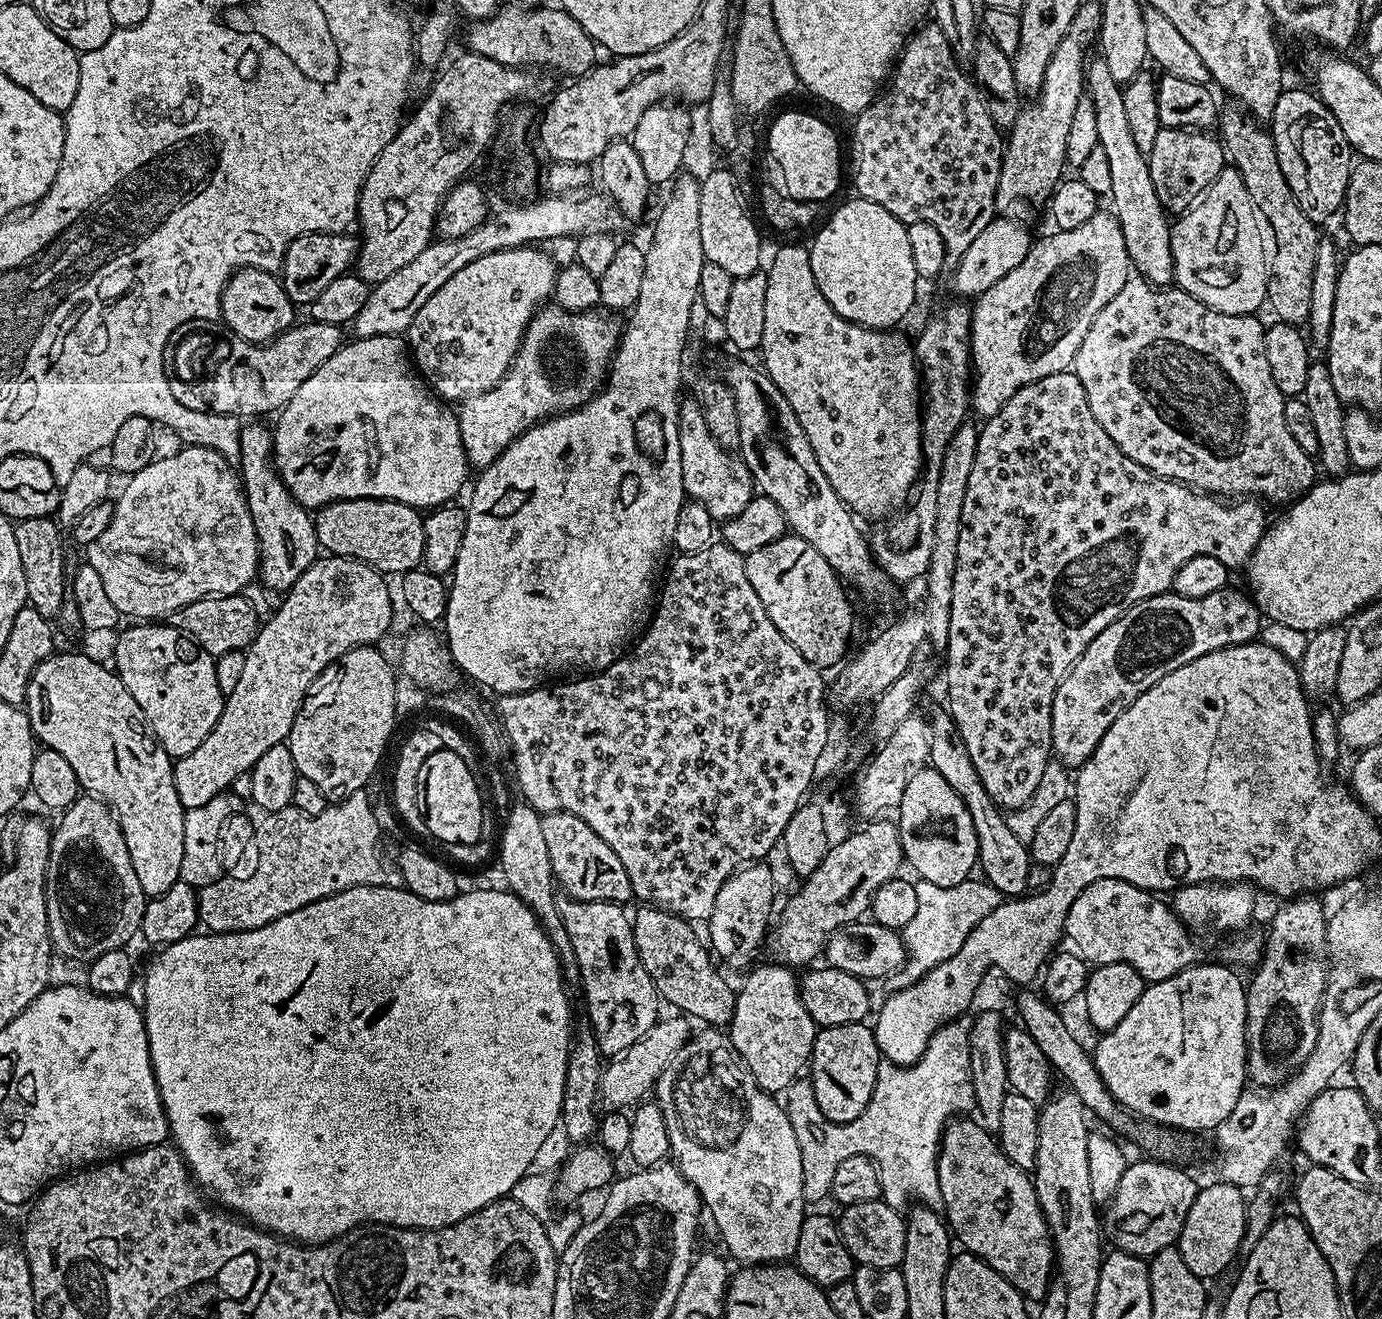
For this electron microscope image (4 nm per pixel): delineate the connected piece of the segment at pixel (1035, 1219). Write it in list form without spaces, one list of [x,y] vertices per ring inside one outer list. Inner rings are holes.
[[[972,1118],[953,1119],[944,1129],[937,1158],[937,1176],[944,1203],[943,1215],[955,1239],[959,1243],[961,1240],[971,1255],[979,1256],[998,1275],[1006,1277],[1029,1301],[1043,1301],[1054,1272],[1054,1249],[1036,1197],[1033,1177],[1014,1166],[1000,1149],[997,1137],[982,1130]]]

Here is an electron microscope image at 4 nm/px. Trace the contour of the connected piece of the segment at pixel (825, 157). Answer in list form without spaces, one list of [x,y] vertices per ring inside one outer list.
[[[784,112],[768,128],[768,148],[780,167],[787,195],[827,202],[839,190],[840,140],[826,121],[808,112]]]

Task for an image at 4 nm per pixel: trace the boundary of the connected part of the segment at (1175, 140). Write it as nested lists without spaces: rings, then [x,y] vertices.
[[[1162,126],[1154,138],[1154,146],[1146,153],[1154,194],[1158,194],[1158,202],[1169,213],[1187,212],[1226,167],[1224,145],[1215,135],[1208,135],[1212,134],[1204,130]]]

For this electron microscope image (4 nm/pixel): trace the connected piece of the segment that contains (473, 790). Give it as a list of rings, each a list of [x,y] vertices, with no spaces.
[[[442,747],[434,754],[430,754],[430,758],[426,758],[426,762],[422,762],[422,770],[418,770],[418,782],[416,783],[418,790],[418,802],[420,803],[420,811],[422,813],[423,827],[428,827],[428,832],[436,840],[441,840],[441,845],[462,843],[472,844],[480,840],[482,834],[483,812],[486,810],[484,805],[485,798],[476,781],[476,773],[472,771],[470,766],[466,766],[462,762],[462,758],[450,750]]]

